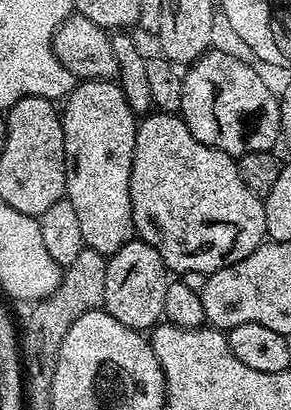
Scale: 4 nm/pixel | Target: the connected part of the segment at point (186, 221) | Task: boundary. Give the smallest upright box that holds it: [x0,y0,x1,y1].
[130,111,267,275]

